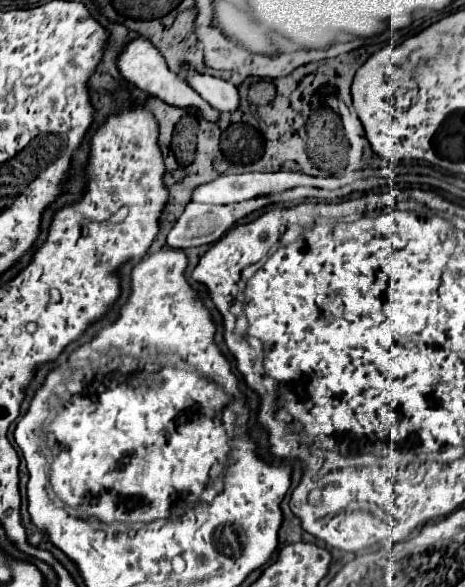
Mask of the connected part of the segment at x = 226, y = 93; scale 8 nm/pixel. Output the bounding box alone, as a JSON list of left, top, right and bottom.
[181,66,239,112]

